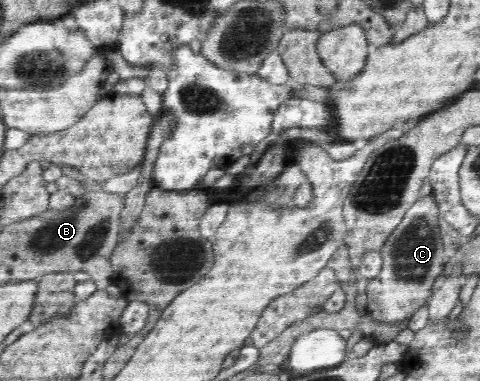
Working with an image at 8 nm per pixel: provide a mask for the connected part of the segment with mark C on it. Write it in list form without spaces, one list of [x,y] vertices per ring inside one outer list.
[[[431,194],[420,197],[407,209],[399,227],[387,239],[381,251],[383,273],[367,282],[366,313],[374,321],[390,324],[409,321],[422,306],[427,305],[425,299],[431,297],[436,281],[439,281],[449,259],[439,233],[439,221],[437,200]]]

